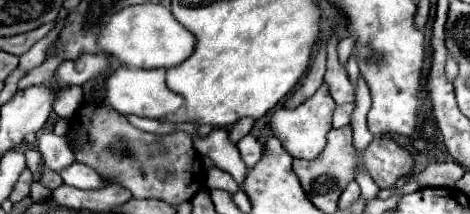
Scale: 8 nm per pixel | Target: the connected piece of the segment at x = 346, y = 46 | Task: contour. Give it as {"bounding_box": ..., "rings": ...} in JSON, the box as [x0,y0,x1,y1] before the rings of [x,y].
{"bounding_box":[338,37,356,65],"rings":[[[348,37],[348,39],[342,39],[342,41],[340,41],[340,45],[338,45],[338,53],[340,53],[340,61],[342,61],[342,65],[344,65],[346,59],[352,55],[352,51],[354,51],[354,43],[356,43],[354,37]]]}

